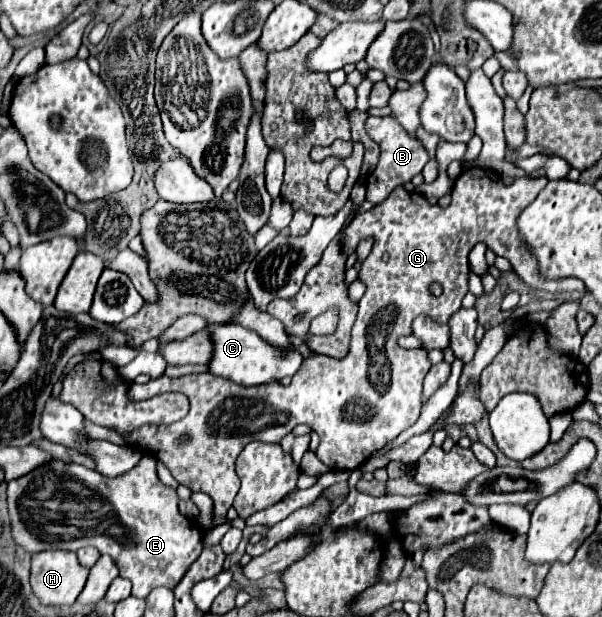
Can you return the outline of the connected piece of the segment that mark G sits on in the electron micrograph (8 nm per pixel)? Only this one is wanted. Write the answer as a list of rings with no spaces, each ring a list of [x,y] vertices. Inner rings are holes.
[[[470,168],[462,172],[462,178],[454,182],[454,194],[452,202],[446,210],[432,206],[422,194],[408,192],[404,186],[398,186],[392,190],[392,194],[378,206],[374,206],[368,212],[356,214],[350,224],[342,230],[342,250],[347,255],[354,254],[360,240],[374,238],[372,252],[362,264],[360,280],[366,284],[366,294],[360,300],[358,318],[352,328],[352,346],[350,352],[344,358],[330,358],[330,356],[312,356],[306,358],[302,364],[302,370],[298,370],[292,376],[292,382],[288,387],[283,387],[280,382],[260,384],[260,386],[238,386],[234,382],[228,382],[224,378],[212,376],[210,372],[204,374],[188,374],[180,378],[168,378],[160,376],[156,380],[150,380],[146,384],[130,384],[130,398],[132,400],[146,400],[154,394],[164,392],[182,392],[190,398],[190,412],[186,418],[182,418],[176,424],[170,426],[142,426],[134,432],[120,434],[126,442],[126,446],[132,446],[134,450],[142,454],[150,454],[158,458],[178,480],[178,484],[188,486],[192,492],[204,492],[214,500],[214,516],[216,524],[226,522],[226,512],[234,502],[234,496],[238,492],[238,476],[234,472],[234,460],[240,454],[242,446],[246,446],[252,440],[264,440],[268,444],[278,442],[278,428],[294,428],[296,424],[306,424],[314,428],[320,436],[320,446],[316,450],[316,456],[332,470],[352,470],[360,466],[374,450],[382,448],[390,440],[394,440],[402,430],[410,428],[418,416],[420,416],[420,392],[422,392],[422,378],[426,376],[426,370],[430,370],[430,362],[426,352],[418,350],[404,350],[396,346],[396,338],[402,334],[411,334],[412,320],[416,316],[427,315],[440,324],[446,324],[450,314],[460,308],[460,302],[464,294],[468,292],[468,252],[478,242],[486,242],[488,248],[492,248],[498,256],[504,256],[514,266],[514,272],[532,288],[546,290],[546,292],[586,292],[586,286],[578,278],[538,278],[538,264],[534,258],[526,258],[522,254],[522,238],[518,238],[516,230],[516,214],[522,210],[522,206],[530,204],[538,192],[548,184],[546,176],[538,178],[516,178],[512,184],[502,184],[498,174],[492,174],[492,170],[482,168]],[[438,282],[442,286],[442,294],[434,296],[430,292],[430,284]],[[188,434],[190,440],[186,444],[178,444],[178,436]]]

